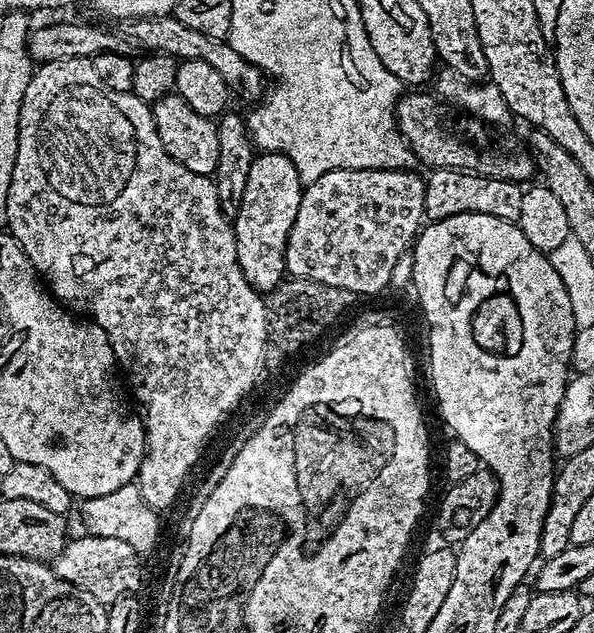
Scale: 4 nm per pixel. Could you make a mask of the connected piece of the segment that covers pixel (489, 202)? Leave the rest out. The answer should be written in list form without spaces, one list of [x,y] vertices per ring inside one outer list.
[[[435,168],[425,178],[424,215],[431,222],[440,222],[458,214],[484,214],[497,216],[506,222],[518,223],[521,216],[521,196],[524,187],[507,178],[497,178],[490,173],[472,172],[462,168]]]

